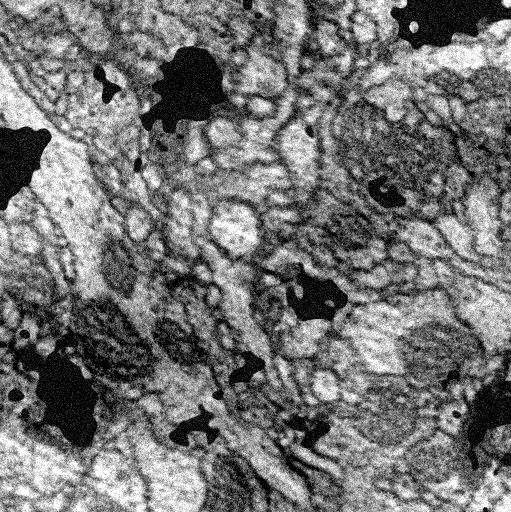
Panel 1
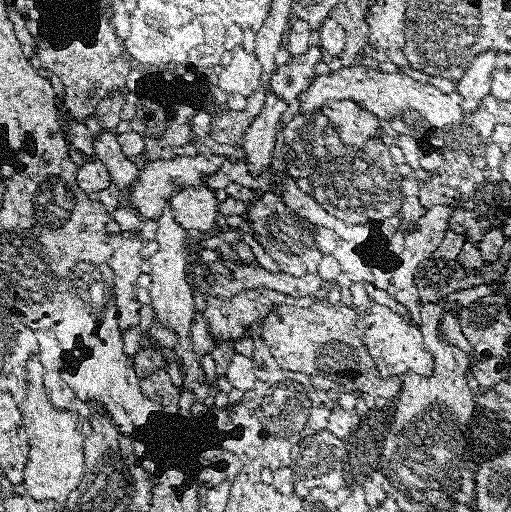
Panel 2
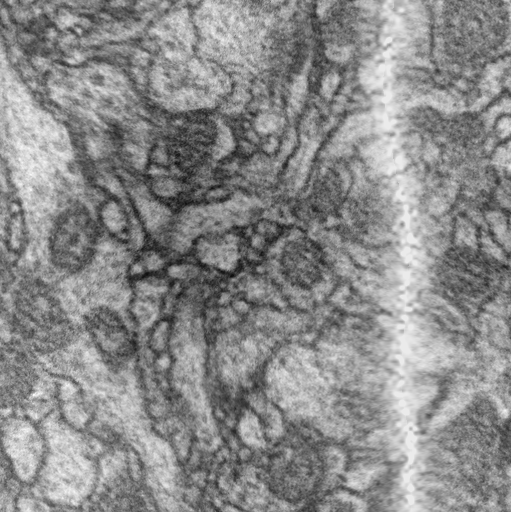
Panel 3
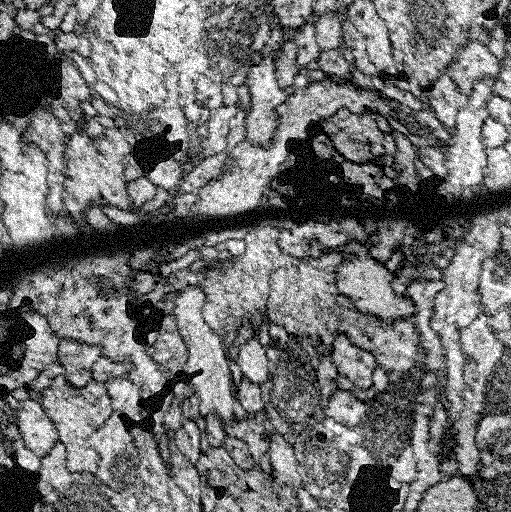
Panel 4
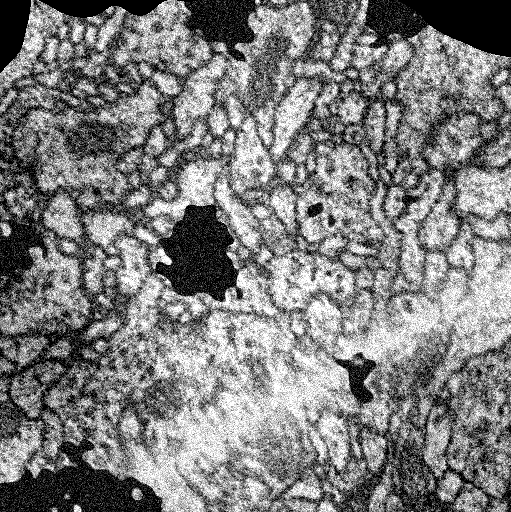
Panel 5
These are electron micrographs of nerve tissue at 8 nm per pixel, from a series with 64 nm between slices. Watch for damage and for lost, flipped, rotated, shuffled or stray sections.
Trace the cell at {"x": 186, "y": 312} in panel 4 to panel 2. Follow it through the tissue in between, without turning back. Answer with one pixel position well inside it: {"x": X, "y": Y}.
{"x": 173, "y": 302}

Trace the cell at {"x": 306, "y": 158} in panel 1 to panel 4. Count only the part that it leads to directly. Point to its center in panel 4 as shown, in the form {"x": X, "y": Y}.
{"x": 265, "y": 99}

